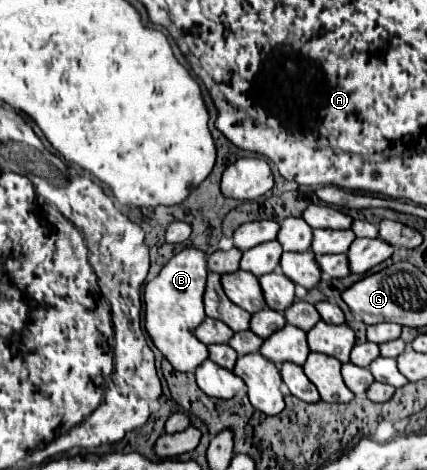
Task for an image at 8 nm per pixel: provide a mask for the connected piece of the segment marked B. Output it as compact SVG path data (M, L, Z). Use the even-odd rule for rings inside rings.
M184 248L144 288L146 330L152 336L154 346L178 372L194 372L196 366L208 358L208 348L194 336L196 326L206 318L202 302L204 282L208 278L206 258L208 256L198 248Z

